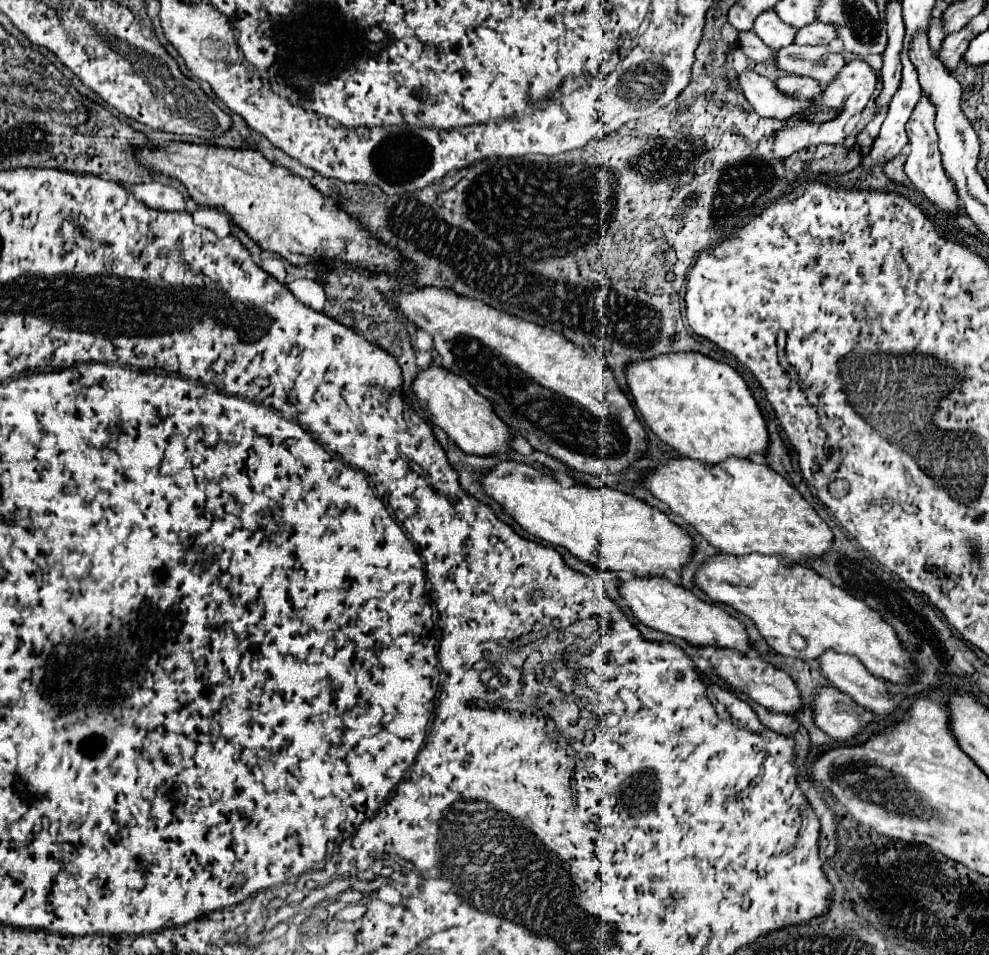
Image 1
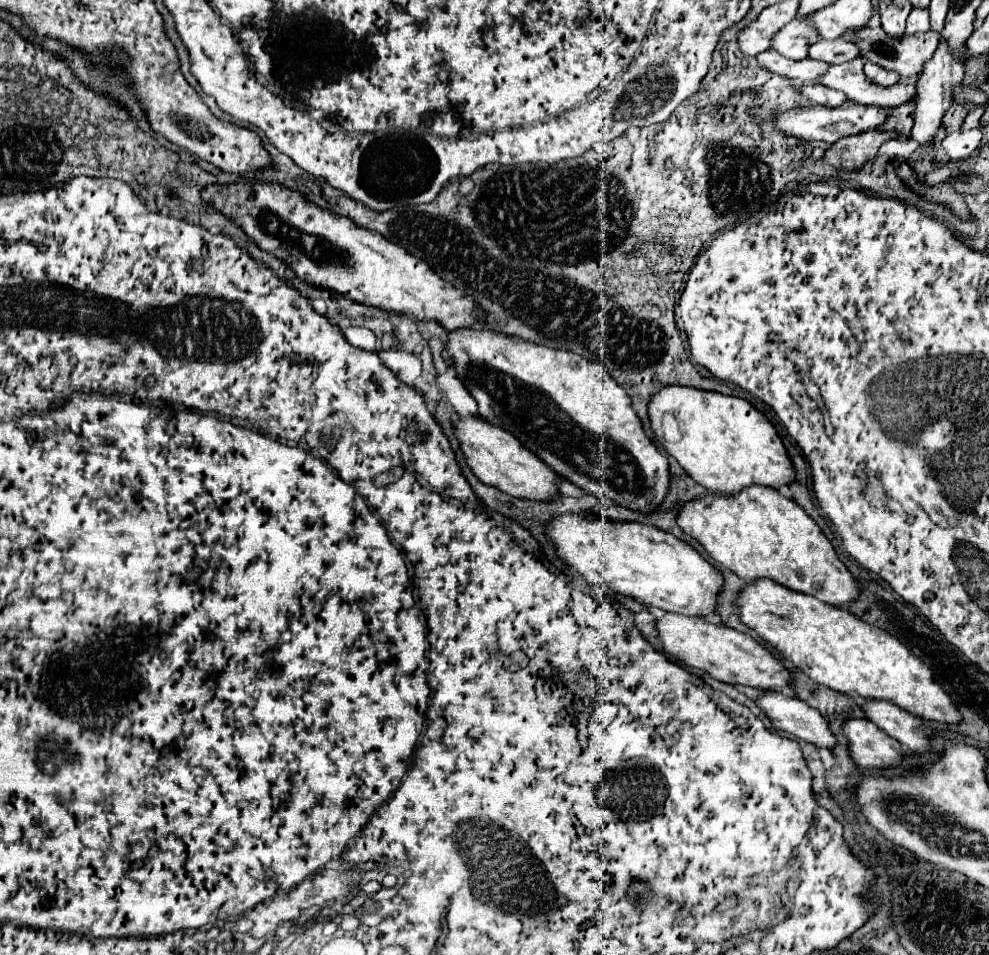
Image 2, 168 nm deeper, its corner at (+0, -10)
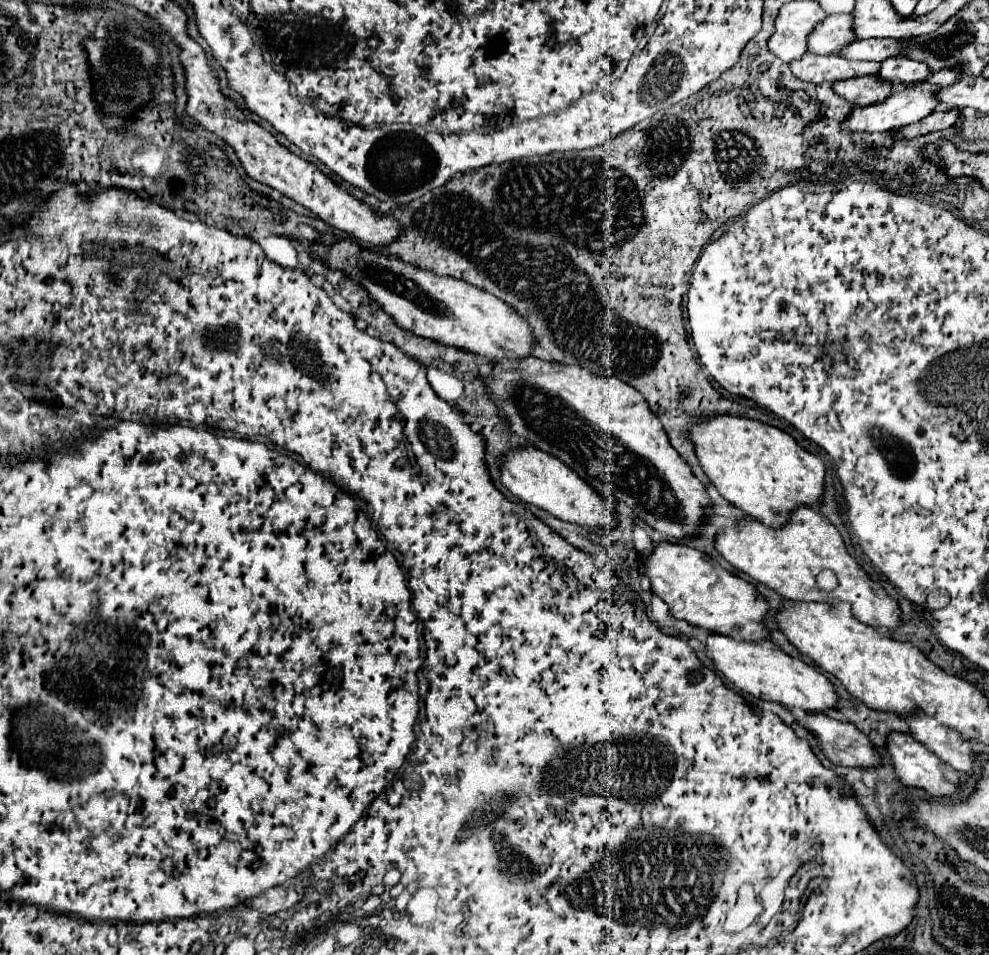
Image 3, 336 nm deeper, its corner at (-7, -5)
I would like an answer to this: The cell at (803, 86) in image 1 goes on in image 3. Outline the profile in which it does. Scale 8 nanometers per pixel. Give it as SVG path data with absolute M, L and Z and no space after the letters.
M865 75L865 77L853 77L847 81L835 81L833 83L835 93L839 93L843 99L857 107L867 107L885 101L893 93L893 83L885 81L881 77Z

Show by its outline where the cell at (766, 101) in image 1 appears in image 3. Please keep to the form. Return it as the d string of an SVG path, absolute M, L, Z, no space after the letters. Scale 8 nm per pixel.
M961 65L957 67L945 67L937 73L931 73L931 77L927 81L923 81L923 85L915 85L913 89L895 89L895 95L891 95L887 101L879 103L879 105L869 105L869 107L855 107L855 113L851 113L851 117L843 123L843 129L849 131L867 131L867 133L875 133L875 131L889 131L889 129L901 129L905 125L917 123L925 117L929 117L933 111L937 111L939 107L939 99L935 97L937 89L943 87L951 87L955 85L959 79L963 77L963 69Z

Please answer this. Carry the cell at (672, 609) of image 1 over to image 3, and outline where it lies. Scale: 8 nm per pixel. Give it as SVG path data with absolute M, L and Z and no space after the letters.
M709 635L705 641L707 657L711 657L717 669L741 691L751 693L757 699L773 701L783 707L797 707L805 713L827 713L837 707L837 693L833 683L811 665L801 659L789 657L771 643L747 643L735 641L725 635Z

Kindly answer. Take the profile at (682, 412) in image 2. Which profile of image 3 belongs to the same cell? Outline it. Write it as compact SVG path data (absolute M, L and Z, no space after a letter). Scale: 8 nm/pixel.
M719 415L691 429L699 463L717 491L745 515L781 529L801 505L821 505L825 493L825 463L801 449L787 433L745 417Z

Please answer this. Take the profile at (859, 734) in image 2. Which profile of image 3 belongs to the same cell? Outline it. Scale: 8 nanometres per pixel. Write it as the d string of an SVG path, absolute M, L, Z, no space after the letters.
M889 733L887 751L893 759L893 767L895 767L897 777L909 787L917 787L917 789L927 791L931 797L951 797L967 781L965 773L955 771L951 765L941 761L935 753L931 753L927 747L923 747L919 741L915 741L911 735Z

